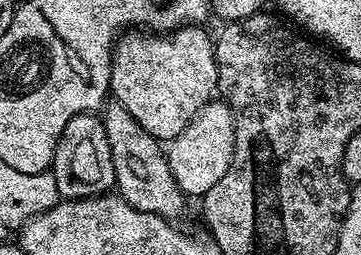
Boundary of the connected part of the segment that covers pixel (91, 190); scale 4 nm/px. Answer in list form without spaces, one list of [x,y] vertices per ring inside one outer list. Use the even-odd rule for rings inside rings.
[[[96,113],[71,116],[59,136],[51,171],[62,199],[96,198],[116,187],[115,164],[111,164],[111,144],[107,144],[104,121]]]

